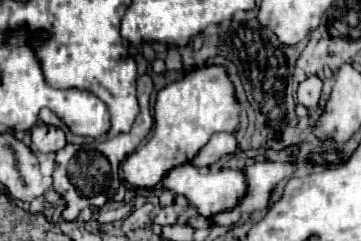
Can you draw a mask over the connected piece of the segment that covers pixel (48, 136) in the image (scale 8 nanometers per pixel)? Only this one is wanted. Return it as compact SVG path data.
M40 123L32 129L32 143L38 147L38 151L52 153L52 151L60 151L66 145L66 137L62 129Z

